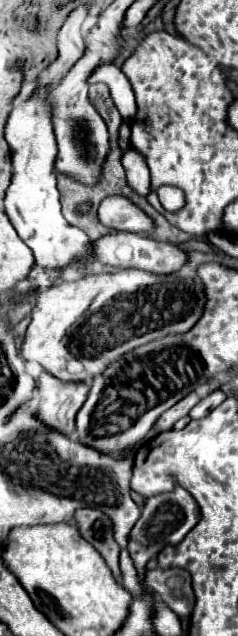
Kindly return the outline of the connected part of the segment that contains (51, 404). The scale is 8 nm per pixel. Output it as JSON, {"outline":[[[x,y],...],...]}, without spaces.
{"outline":[[[42,372],[36,386],[40,392],[40,400],[36,404],[36,418],[44,426],[70,436],[76,428],[74,418],[82,402],[86,400],[88,388],[84,384],[58,382],[46,372]]]}

